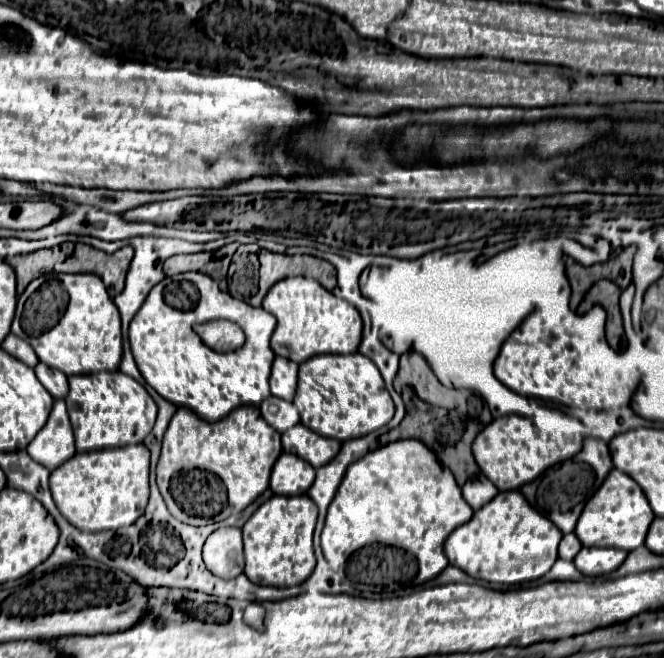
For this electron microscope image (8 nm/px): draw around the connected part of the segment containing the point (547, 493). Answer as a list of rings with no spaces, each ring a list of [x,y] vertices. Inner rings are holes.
[[[586,438],[582,450],[574,458],[548,468],[536,480],[532,480],[530,484],[524,484],[520,488],[520,492],[524,494],[524,498],[530,502],[530,506],[534,510],[538,510],[546,518],[550,518],[554,524],[558,524],[558,528],[564,534],[568,534],[568,532],[574,532],[574,526],[578,522],[578,516],[580,516],[584,504],[604,482],[604,478],[608,476],[612,466],[614,464],[612,464],[612,458],[608,452],[608,444],[598,438]]]

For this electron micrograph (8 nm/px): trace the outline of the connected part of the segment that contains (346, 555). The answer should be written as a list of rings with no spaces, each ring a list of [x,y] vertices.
[[[398,440],[368,452],[350,468],[334,496],[322,530],[322,552],[334,574],[350,584],[350,592],[364,598],[394,598],[418,592],[424,582],[436,578],[446,566],[444,540],[448,534],[466,524],[474,510],[462,498],[460,486],[452,472],[438,462],[436,454],[420,440]]]

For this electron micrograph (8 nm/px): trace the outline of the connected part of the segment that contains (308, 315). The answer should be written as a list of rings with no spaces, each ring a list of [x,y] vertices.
[[[292,276],[274,284],[266,294],[262,308],[272,312],[278,320],[272,334],[274,354],[298,364],[314,354],[352,354],[362,340],[360,312],[308,276]]]

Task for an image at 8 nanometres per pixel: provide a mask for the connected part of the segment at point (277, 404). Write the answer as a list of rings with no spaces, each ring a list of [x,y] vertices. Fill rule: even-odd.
[[[274,396],[266,398],[260,404],[260,412],[262,412],[262,418],[274,430],[278,430],[280,434],[300,422],[300,416],[298,416],[296,406],[292,402],[286,402],[286,400],[280,400],[280,398],[274,398]]]

